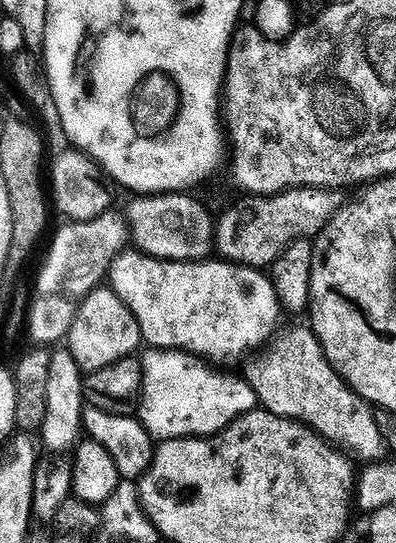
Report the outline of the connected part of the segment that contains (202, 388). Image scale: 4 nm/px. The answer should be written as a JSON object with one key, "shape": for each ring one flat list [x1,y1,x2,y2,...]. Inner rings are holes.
{"shape":[[148,350,143,356,144,401,140,404,138,419,152,435,153,441,218,436,225,428,257,407,256,389,251,383,227,380,226,377,211,372,208,369,211,367,187,353]]}

